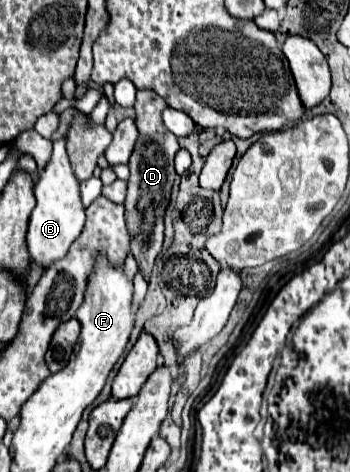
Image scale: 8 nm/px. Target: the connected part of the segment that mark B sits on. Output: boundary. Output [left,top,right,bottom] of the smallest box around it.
[27,137,85,267]

